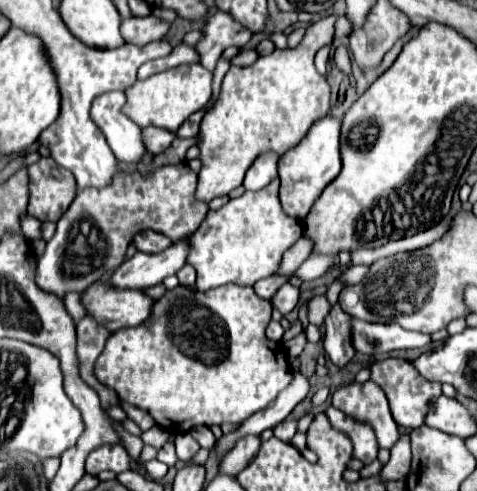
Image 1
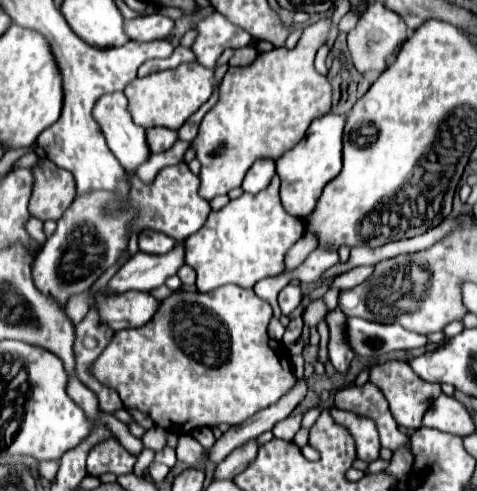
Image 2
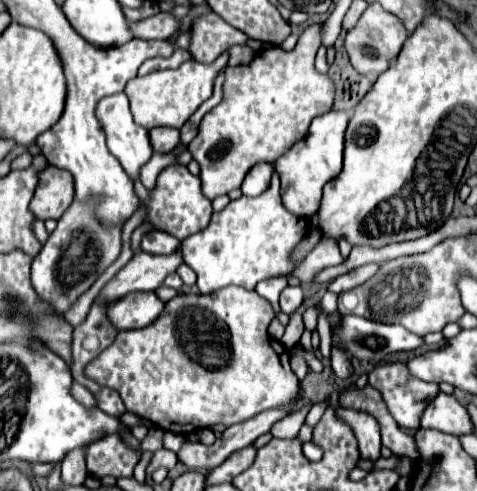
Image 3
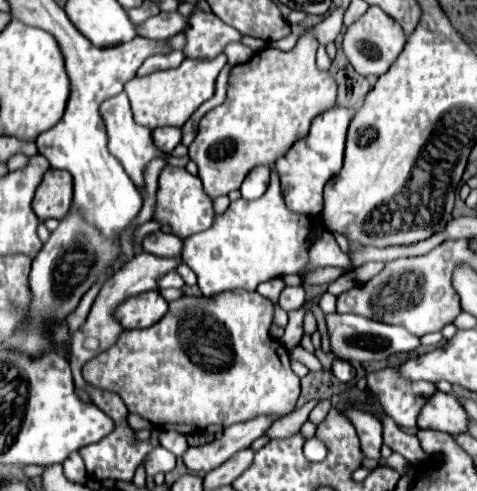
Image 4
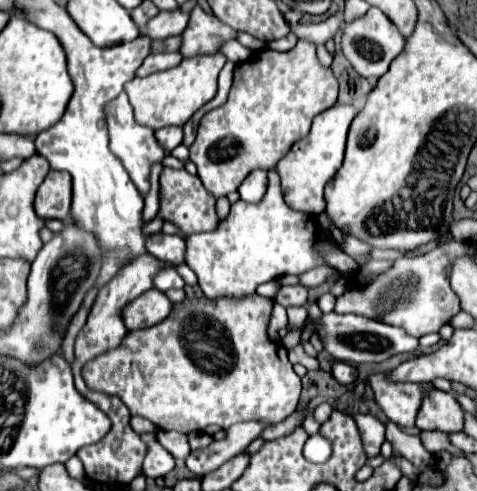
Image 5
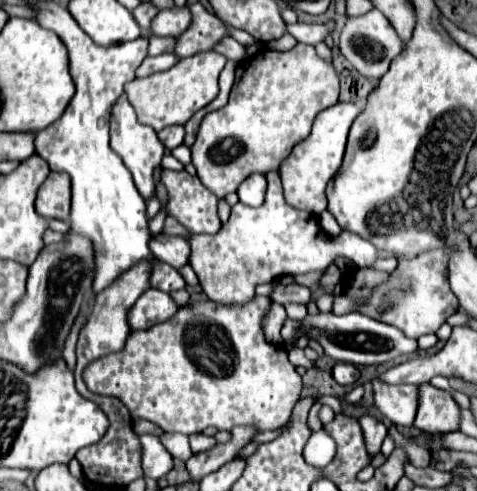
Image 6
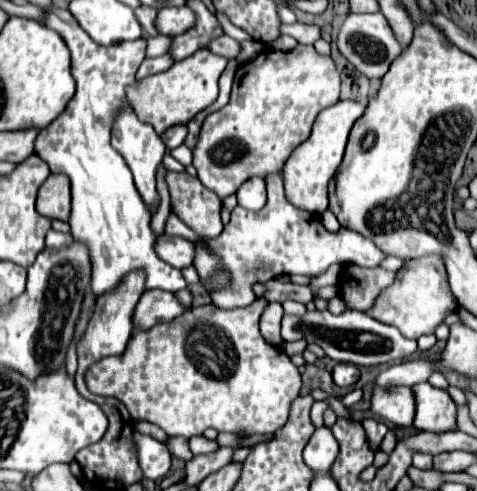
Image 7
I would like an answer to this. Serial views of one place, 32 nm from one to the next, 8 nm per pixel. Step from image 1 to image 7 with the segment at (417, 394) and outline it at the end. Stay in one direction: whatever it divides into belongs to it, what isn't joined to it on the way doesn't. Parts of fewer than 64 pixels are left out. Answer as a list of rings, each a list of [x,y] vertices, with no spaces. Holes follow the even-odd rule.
[[[408,386],[404,388],[374,388],[370,414],[378,416],[394,426],[408,428],[414,420],[414,396]]]

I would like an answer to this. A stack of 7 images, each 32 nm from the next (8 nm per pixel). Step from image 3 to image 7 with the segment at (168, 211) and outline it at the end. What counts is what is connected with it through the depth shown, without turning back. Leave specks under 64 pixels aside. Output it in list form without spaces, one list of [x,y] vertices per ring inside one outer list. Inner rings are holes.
[[[168,172],[166,182],[172,196],[172,212],[206,240],[220,236],[222,200],[188,172]]]

